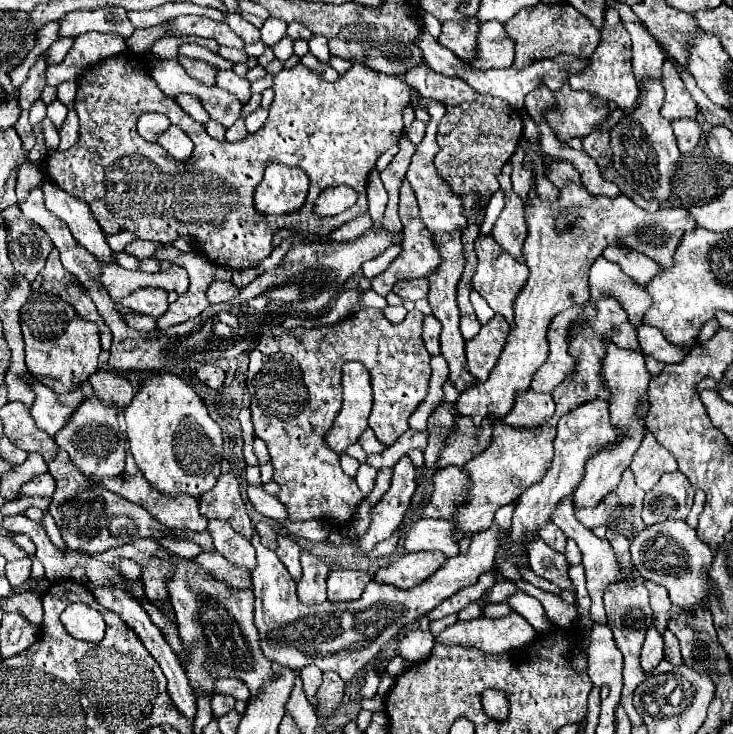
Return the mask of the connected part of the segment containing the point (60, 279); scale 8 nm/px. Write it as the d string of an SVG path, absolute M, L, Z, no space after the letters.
M55 248L49 254L49 260L47 260L43 272L39 272L39 276L33 280L33 290L53 292L53 294L61 296L63 300L67 300L75 308L75 312L83 320L95 322L101 332L101 346L103 346L103 350L109 350L111 332L109 332L107 324L103 322L101 314L97 312L89 292L85 292L85 288L81 288L81 284L77 284L77 278L73 278L73 274L63 268L63 264L59 260L59 252Z

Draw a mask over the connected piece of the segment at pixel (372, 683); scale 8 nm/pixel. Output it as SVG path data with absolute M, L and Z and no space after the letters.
M369 670L369 672L367 672L367 676L365 676L363 690L361 690L363 698L373 698L373 696L377 694L377 686L379 686L379 676L377 676L377 672Z

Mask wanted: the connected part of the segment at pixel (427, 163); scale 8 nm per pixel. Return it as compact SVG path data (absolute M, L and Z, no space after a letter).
M413 98L411 106L413 108L425 108L427 104L427 112L429 112L429 124L427 124L427 134L421 140L421 144L417 144L417 152L411 160L409 172L407 172L407 180L417 196L419 208L421 208L421 220L425 224L425 228L431 232L431 240L435 244L435 248L439 250L441 256L441 264L437 266L435 272L429 274L429 306L435 314L435 318L443 324L441 330L441 356L447 360L449 364L449 378L457 384L459 392L463 392L471 382L475 382L469 376L467 370L467 360L465 360L465 340L459 332L459 310L457 310L457 302L455 302L455 290L457 290L457 282L463 274L463 266L465 266L465 258L463 258L463 246L461 246L461 232L465 230L467 218L463 216L463 204L461 204L461 196L455 194L449 184L441 178L441 174L437 172L433 158L437 154L437 126L441 122L441 118L445 116L445 106L441 106L437 100L425 100L425 98Z

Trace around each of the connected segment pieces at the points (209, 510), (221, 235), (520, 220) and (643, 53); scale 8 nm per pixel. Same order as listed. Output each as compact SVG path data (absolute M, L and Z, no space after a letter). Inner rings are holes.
M233 470L221 474L217 484L199 498L199 512L207 518L223 518L227 520L237 532L251 538L251 518L247 514L245 502L241 498L239 482Z
M129 54L121 58L107 58L95 64L93 68L87 68L85 74L79 76L75 112L79 114L81 136L77 144L71 146L69 150L65 152L57 150L49 154L47 160L43 162L43 172L61 190L89 204L105 236L113 236L121 230L129 230L129 232L135 232L143 240L157 240L165 244L173 242L177 236L193 236L199 242L199 250L209 258L209 262L231 268L231 270L253 268L255 264L265 260L273 250L273 244L271 244L273 236L281 228L293 228L299 232L311 232L311 234L323 236L339 228L349 218L365 214L369 208L367 192L365 192L367 176L375 168L377 158L385 150L389 150L393 144L397 144L401 136L401 128L403 128L401 112L411 102L411 88L399 76L381 74L371 68L365 68L363 64L353 64L349 72L341 76L337 82L325 82L303 64L297 64L293 68L283 68L275 76L273 80L275 98L271 102L265 124L255 134L249 134L243 142L231 144L231 142L213 140L201 124L197 124L191 116L187 116L181 110L175 98L165 96L153 84L153 78L145 70L143 60L145 58L137 58ZM143 112L161 112L171 120L171 124L179 124L183 132L189 134L189 138L195 144L195 150L187 162L177 162L175 158L167 154L165 148L157 144L147 144L137 134L135 124ZM269 160L277 164L301 168L311 178L309 202L305 202L301 210L303 216L307 216L305 224L285 226L281 218L261 216L253 210L253 190L263 178L263 172ZM337 184L347 184L355 188L359 194L357 204L345 214L339 214L333 218L317 218L313 212L313 202L325 188L337 186Z
M513 188L505 190L505 208L499 216L499 220L493 226L495 240L501 244L503 250L507 250L511 256L521 260L521 246L525 242L525 204Z
M623 22L623 28L631 34L633 40L633 72L637 80L643 76L661 76L661 66L665 62L665 54L659 48L657 40L649 34L645 24L641 22Z

